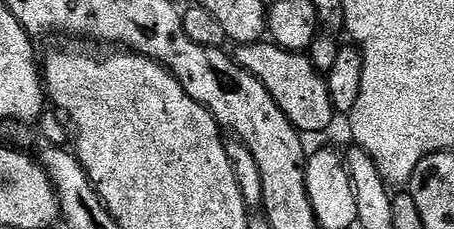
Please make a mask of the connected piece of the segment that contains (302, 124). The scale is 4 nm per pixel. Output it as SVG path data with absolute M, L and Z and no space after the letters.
M272 41L243 43L235 46L232 57L248 73L252 73L272 93L272 101L284 109L284 117L292 121L299 133L326 131L336 120L332 97L328 93L326 76L312 65L309 54L301 51L285 51Z

